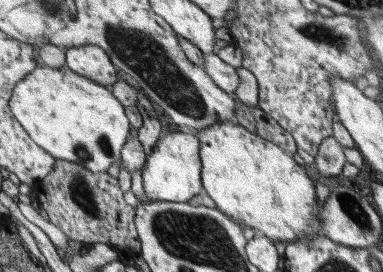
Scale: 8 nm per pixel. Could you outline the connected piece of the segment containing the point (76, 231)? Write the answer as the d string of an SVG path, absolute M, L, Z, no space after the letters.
M57 160L54 172L33 186L39 205L46 212L48 221L65 236L86 247L106 244L114 249L123 248L131 256L140 253L141 239L137 231L137 206L130 206L124 199L121 181L108 173L94 173L74 161Z

